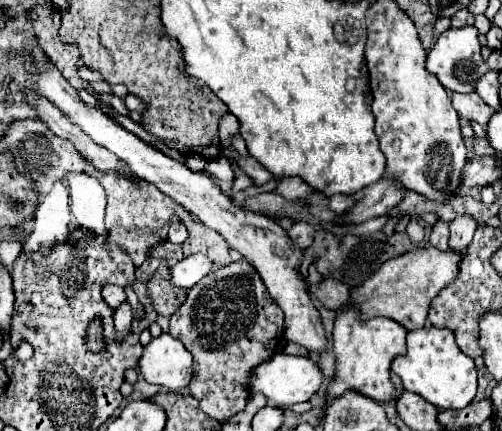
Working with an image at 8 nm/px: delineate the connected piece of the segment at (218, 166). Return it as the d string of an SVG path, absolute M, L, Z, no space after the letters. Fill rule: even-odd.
M219 156L216 159L208 159L204 171L214 174L221 181L221 189L229 196L229 189L233 186L235 175L231 169L230 163L224 156Z

